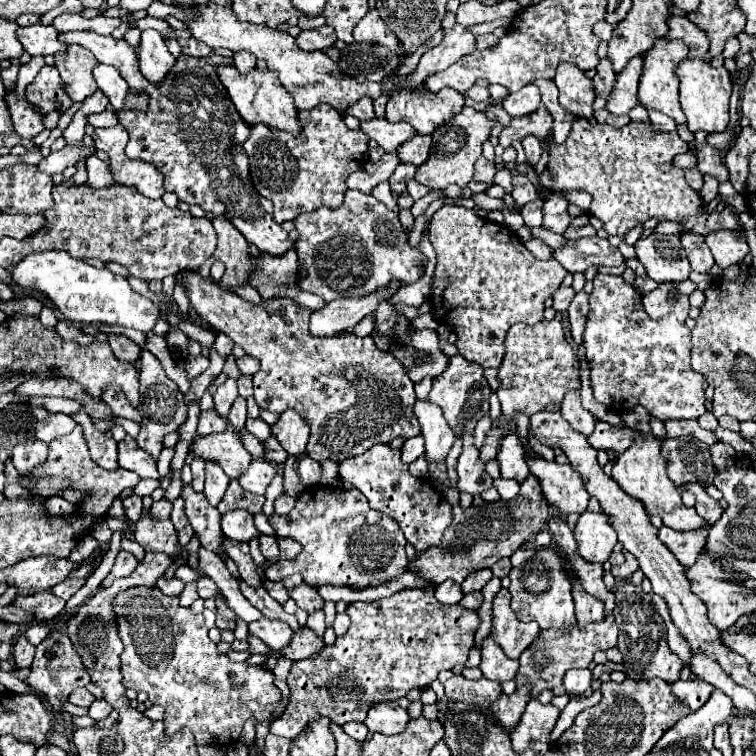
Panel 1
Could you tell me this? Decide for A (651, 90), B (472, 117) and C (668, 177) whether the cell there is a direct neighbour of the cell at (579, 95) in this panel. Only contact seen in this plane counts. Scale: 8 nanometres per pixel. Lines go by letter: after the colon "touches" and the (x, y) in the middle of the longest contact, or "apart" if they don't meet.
A: apart
B: apart
C: touches (583, 117)

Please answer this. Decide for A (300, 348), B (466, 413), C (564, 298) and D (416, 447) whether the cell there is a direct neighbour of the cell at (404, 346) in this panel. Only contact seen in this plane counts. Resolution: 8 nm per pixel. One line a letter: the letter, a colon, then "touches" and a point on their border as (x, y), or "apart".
A: touches (402, 366)
B: touches (444, 371)
C: apart
D: apart

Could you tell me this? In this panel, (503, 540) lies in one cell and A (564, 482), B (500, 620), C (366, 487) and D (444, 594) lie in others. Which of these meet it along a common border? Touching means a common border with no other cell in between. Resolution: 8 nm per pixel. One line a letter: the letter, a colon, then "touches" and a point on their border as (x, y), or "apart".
A: touches (542, 491)
B: apart
C: touches (448, 525)
D: touches (447, 580)

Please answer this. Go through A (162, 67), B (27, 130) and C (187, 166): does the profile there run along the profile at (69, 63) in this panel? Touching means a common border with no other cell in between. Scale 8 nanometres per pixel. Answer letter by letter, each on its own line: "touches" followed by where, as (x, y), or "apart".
A: apart
B: apart
C: touches (85, 48)

